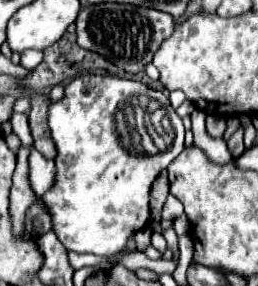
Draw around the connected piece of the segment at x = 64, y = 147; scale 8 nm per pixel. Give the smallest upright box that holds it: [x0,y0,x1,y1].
[42,72,184,256]

